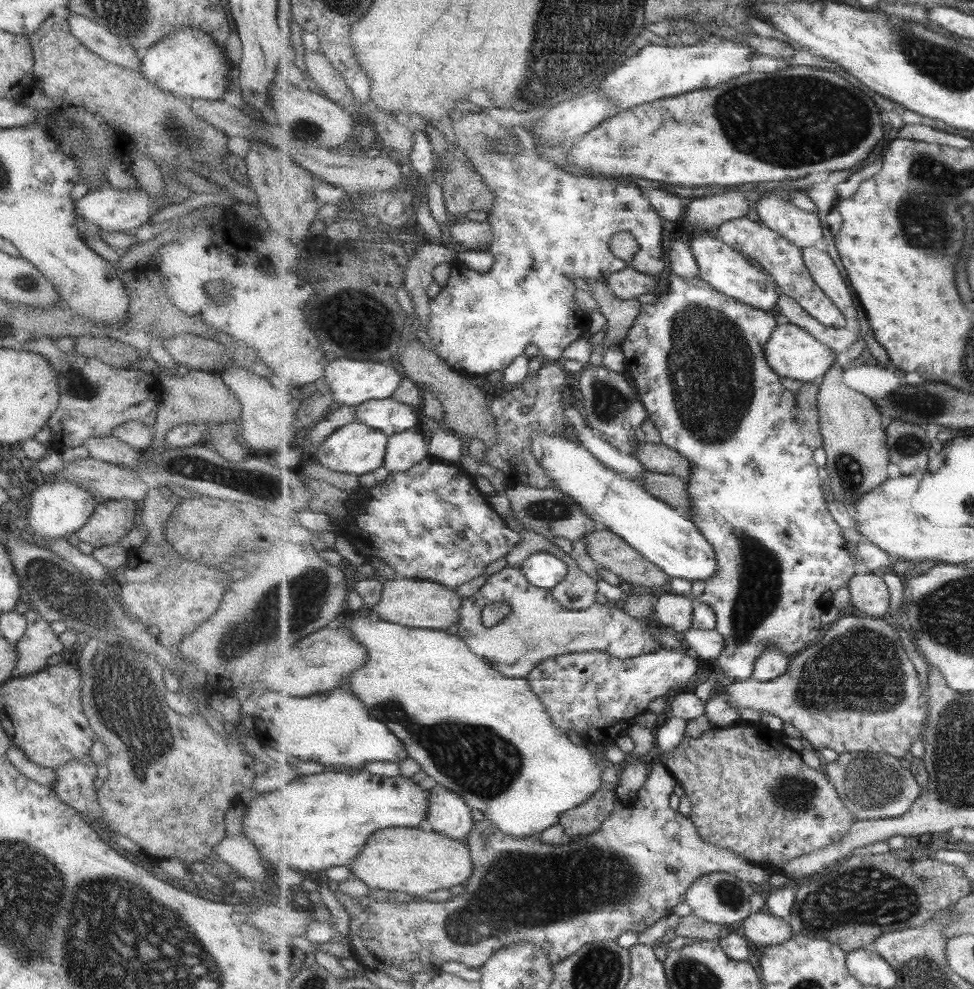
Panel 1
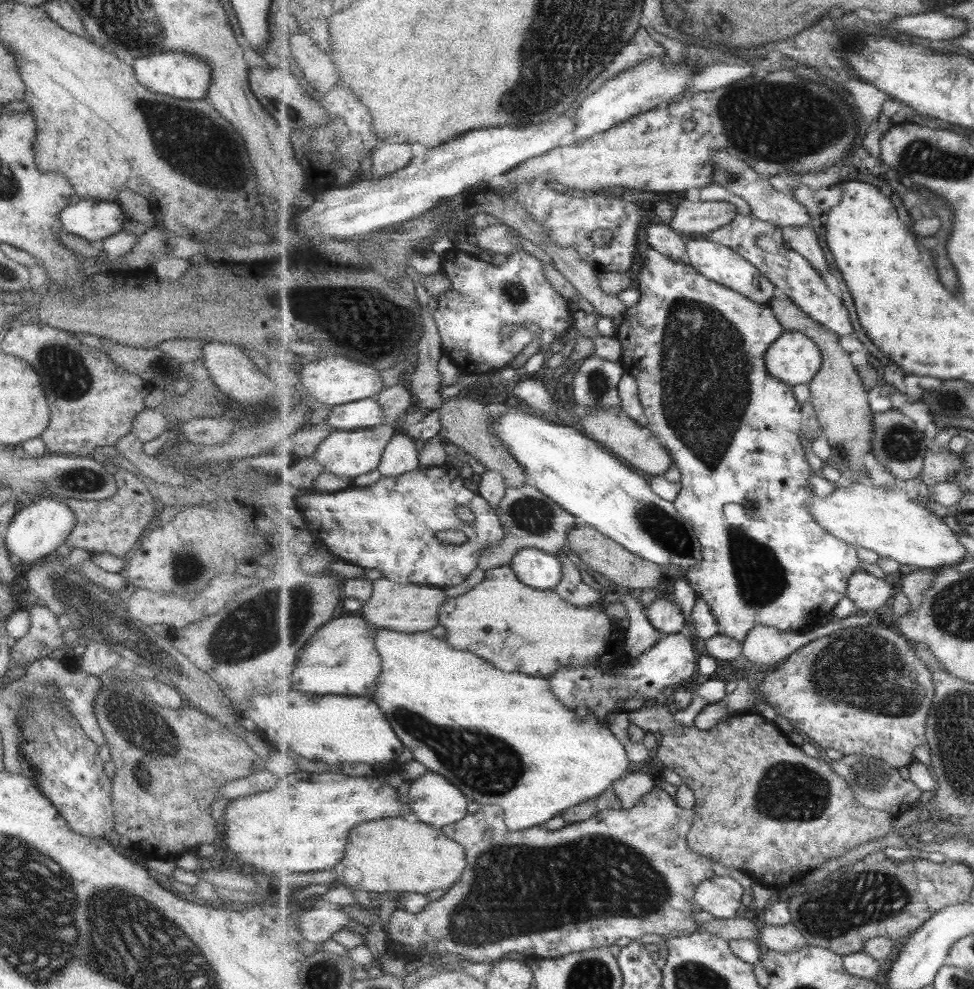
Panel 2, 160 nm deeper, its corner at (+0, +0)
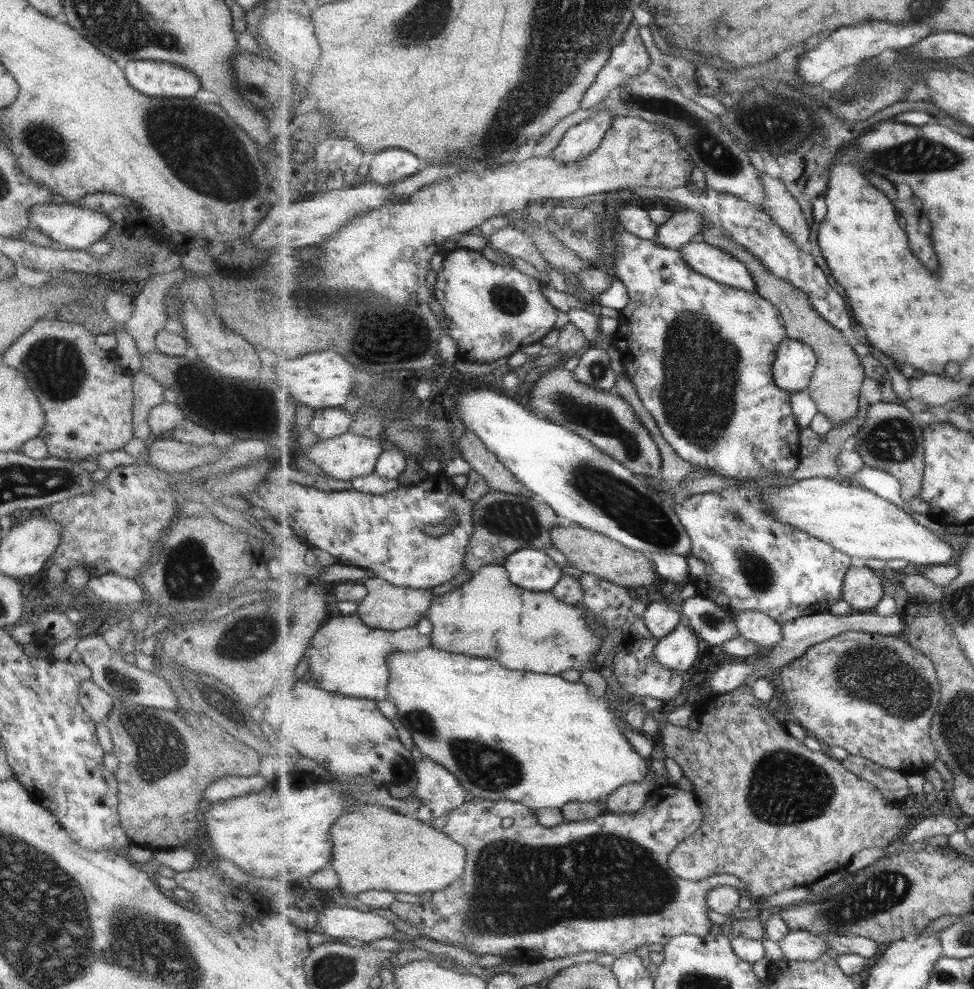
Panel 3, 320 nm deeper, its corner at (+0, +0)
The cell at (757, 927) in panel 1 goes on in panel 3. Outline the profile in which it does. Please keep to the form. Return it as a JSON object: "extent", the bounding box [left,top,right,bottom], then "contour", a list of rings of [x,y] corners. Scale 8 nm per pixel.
{"extent":[778,930,826,962],"contour":[[[809,930],[790,931],[789,936],[778,945],[784,953],[784,958],[797,962],[817,962],[826,954],[825,939]]]}

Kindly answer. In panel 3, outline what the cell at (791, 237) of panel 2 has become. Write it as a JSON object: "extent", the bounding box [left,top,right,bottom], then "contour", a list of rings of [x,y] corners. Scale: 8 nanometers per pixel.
{"extent":[760,172,811,248],"contour":[[[765,172],[760,174],[760,179],[767,198],[764,208],[797,244],[807,248],[811,229],[802,211],[802,206],[795,200],[786,182],[782,178],[773,178]]]}

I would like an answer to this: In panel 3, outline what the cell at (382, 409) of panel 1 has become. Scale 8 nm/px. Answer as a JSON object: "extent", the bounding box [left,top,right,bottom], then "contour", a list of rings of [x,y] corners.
{"extent":[311,407,355,440],"contour":[[[341,407],[319,409],[311,424],[311,430],[320,440],[336,438],[351,430],[355,417],[349,416]]]}

